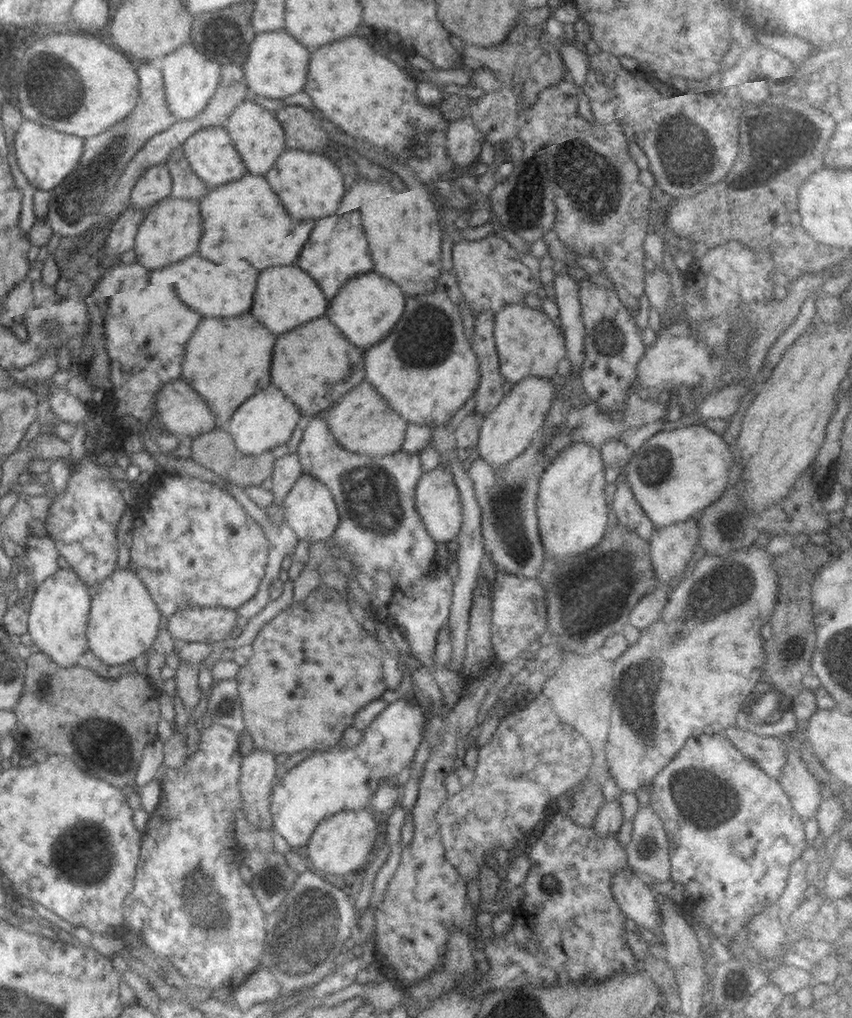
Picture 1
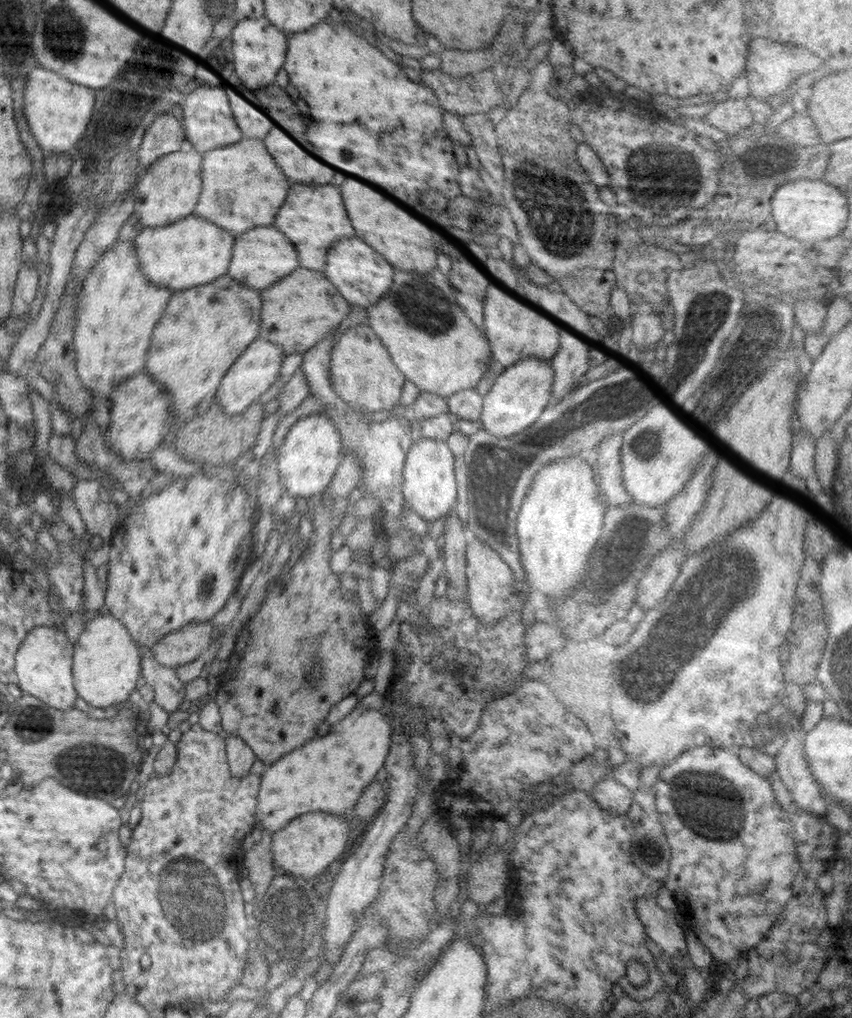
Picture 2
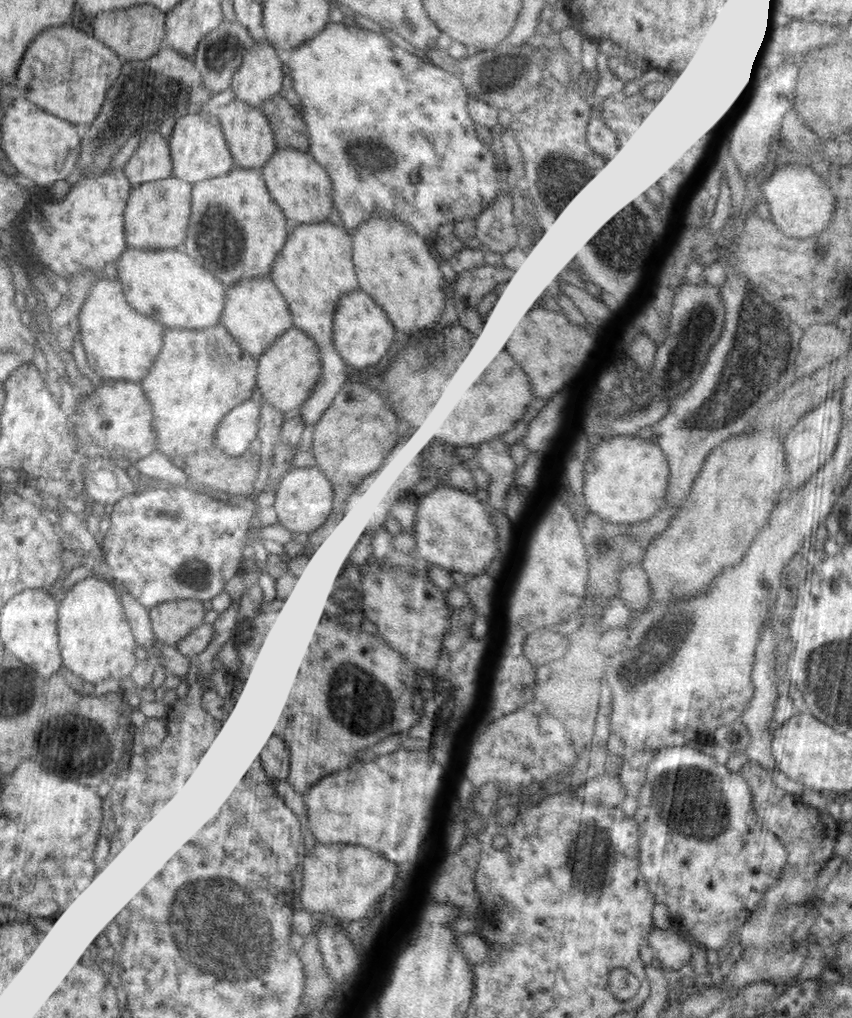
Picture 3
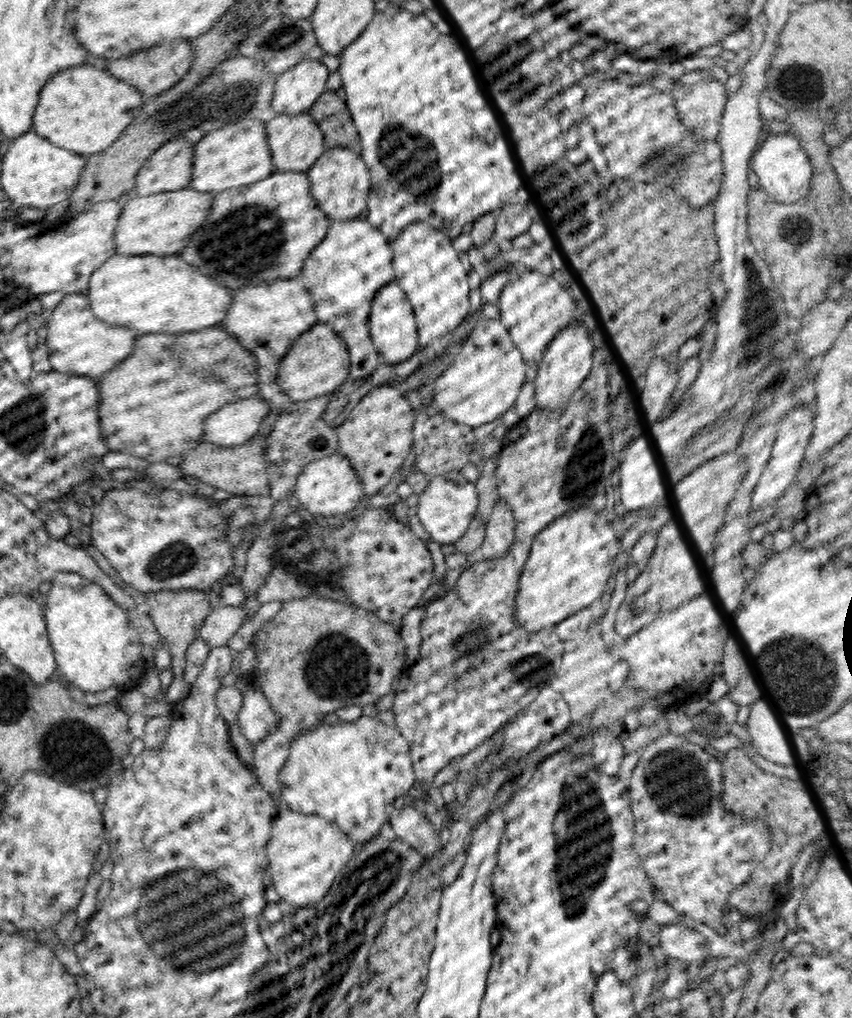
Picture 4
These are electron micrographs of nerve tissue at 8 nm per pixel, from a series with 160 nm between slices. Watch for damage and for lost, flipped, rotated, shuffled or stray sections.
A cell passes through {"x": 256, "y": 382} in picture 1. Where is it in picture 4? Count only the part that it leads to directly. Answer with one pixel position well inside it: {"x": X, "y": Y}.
{"x": 184, "y": 373}

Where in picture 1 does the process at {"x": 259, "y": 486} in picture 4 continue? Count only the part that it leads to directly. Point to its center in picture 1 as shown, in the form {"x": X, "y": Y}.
{"x": 215, "y": 450}

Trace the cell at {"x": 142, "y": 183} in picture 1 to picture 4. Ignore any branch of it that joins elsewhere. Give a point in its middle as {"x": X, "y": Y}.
{"x": 165, "y": 172}

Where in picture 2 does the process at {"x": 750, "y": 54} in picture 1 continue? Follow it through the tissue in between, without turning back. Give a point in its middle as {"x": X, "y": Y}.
{"x": 733, "y": 116}

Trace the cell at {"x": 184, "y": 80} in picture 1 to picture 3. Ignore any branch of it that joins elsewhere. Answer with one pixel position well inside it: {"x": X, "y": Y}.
{"x": 201, "y": 13}

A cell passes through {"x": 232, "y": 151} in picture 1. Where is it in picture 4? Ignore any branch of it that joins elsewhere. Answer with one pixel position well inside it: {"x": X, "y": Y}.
{"x": 232, "y": 159}

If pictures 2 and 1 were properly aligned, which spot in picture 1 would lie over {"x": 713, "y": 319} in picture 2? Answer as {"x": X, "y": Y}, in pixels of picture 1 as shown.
{"x": 738, "y": 323}

